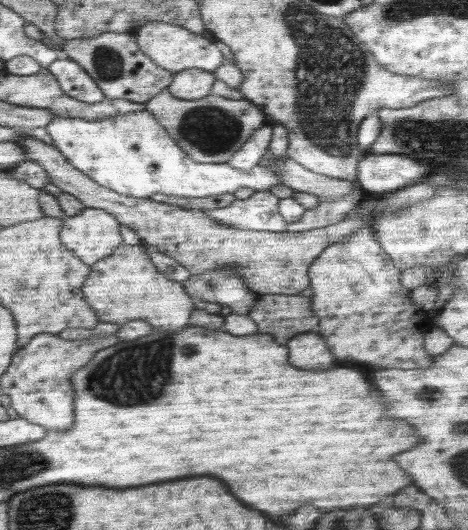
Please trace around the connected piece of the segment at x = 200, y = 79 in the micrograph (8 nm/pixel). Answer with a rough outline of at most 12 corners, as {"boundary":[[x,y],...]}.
{"boundary":[[188,69],[173,74],[168,90],[181,100],[205,99],[212,72]]}

